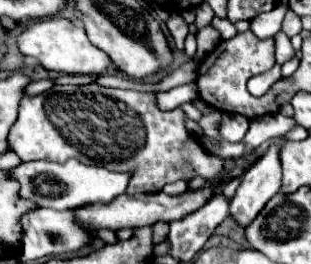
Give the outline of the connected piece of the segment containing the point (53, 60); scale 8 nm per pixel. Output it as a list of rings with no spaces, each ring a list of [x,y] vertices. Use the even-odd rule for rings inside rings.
[[[53,16],[47,20],[39,20],[33,26],[25,28],[19,36],[19,50],[25,56],[37,58],[47,70],[63,72],[63,74],[105,74],[111,68],[111,58],[93,46],[85,34],[85,30],[61,16]]]

